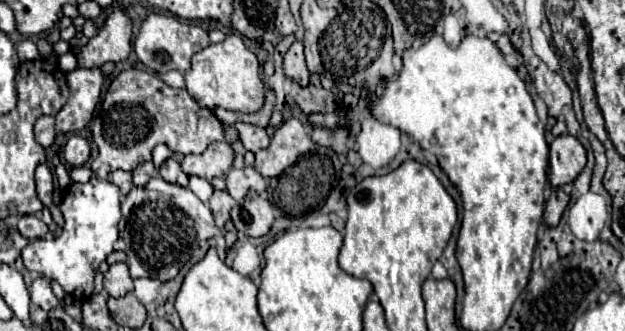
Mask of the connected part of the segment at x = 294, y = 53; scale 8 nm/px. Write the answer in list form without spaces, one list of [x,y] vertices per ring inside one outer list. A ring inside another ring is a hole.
[[[296,40],[290,46],[290,50],[286,52],[286,56],[284,56],[284,74],[288,78],[292,78],[294,82],[302,84],[302,86],[308,86],[310,84],[310,72],[306,68],[306,64],[304,64],[304,74],[302,74],[302,46],[304,44]]]

